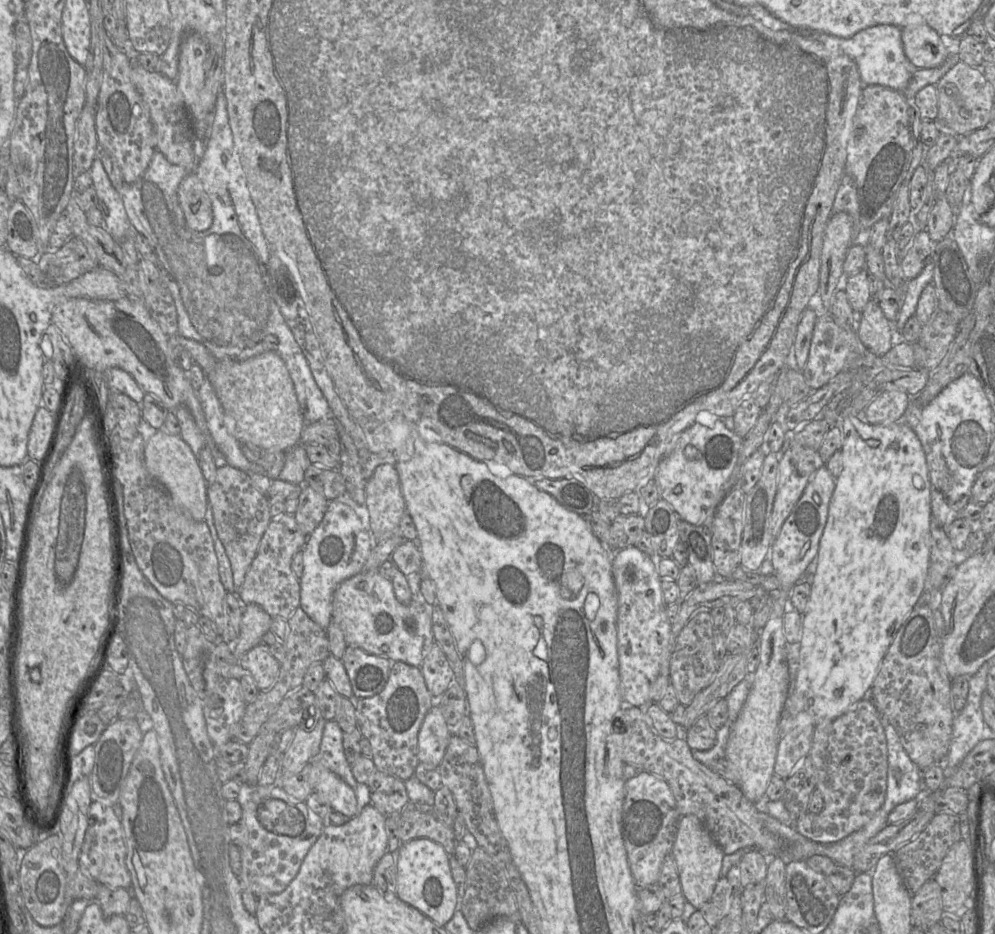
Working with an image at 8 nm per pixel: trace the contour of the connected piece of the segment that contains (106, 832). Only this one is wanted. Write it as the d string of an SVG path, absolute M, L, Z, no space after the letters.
M93 800L88 811L88 827L79 856L79 866L99 884L111 888L131 887L131 875L126 865L127 847L116 804Z

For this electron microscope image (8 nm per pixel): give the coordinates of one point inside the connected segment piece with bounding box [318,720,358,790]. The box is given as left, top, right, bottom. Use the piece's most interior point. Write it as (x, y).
(331, 753)

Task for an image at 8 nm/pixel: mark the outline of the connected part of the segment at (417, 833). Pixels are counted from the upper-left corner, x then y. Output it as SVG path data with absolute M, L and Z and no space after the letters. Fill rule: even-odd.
M409 802L400 810L400 823L398 835L403 843L414 838L429 838L440 843L448 855L454 855L456 843L453 826L447 826L438 817L433 805Z

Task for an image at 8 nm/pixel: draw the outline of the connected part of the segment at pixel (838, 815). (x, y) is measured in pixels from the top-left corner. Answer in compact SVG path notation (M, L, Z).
M871 697L857 701L836 718L817 723L809 757L824 807L819 814L808 811L796 818L794 827L810 840L835 843L867 824L885 800L887 741L881 715Z

